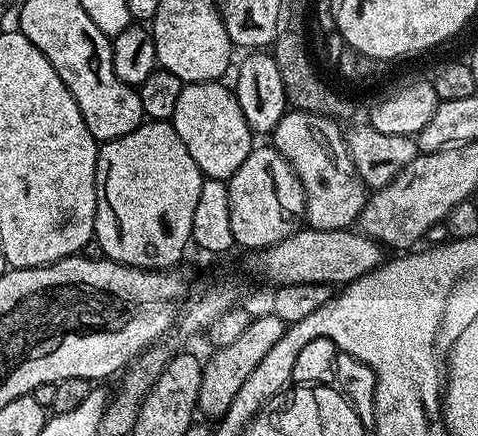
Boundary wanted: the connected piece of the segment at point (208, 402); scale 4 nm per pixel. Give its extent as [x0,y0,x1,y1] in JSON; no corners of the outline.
[198,313,287,417]

